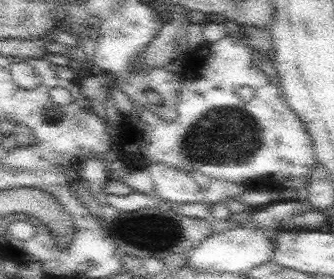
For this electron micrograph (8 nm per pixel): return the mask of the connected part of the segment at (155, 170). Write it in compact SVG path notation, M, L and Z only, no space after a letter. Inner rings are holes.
M164 163L150 165L154 191L174 203L202 203L206 189L201 188L192 174L178 167L168 167Z

